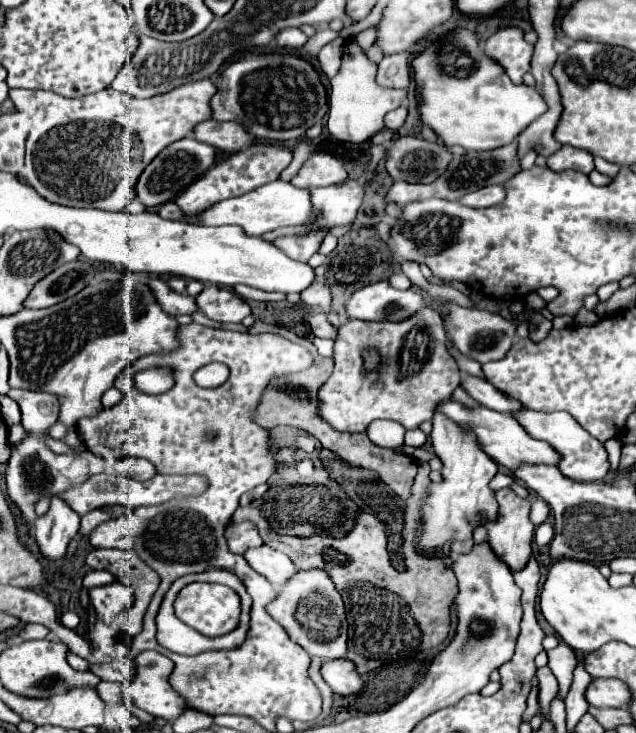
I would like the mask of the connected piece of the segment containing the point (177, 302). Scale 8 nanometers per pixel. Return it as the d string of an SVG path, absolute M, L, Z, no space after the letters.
M155 277L147 281L153 287L153 293L157 295L157 301L161 301L163 311L167 311L169 315L191 315L191 311L197 309L195 299L185 295L185 293L175 293L165 279Z

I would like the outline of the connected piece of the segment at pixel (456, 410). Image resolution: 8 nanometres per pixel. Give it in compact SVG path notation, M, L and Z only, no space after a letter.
M443 401L435 407L435 411L443 413L445 417L449 417L451 421L455 421L463 431L471 431L479 443L479 447L499 465L507 467L509 471L513 471L513 467L517 467L517 463L549 463L549 465L557 465L559 463L559 455L553 451L553 447L549 447L545 441L533 439L525 433L525 429L507 413L499 413L487 407L465 407L461 403L453 403L453 401Z

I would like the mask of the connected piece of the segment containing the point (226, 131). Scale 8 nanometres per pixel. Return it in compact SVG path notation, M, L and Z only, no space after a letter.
M207 119L201 121L193 127L191 133L197 141L209 143L219 151L225 153L233 153L233 151L241 151L241 147L247 147L249 143L253 143L253 135L249 135L239 123L233 121L215 121L215 119Z

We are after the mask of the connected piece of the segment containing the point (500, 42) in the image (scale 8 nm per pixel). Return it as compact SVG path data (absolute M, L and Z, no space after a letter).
M503 27L485 43L485 53L503 65L513 83L523 83L523 75L531 69L533 45L523 39L523 29Z

